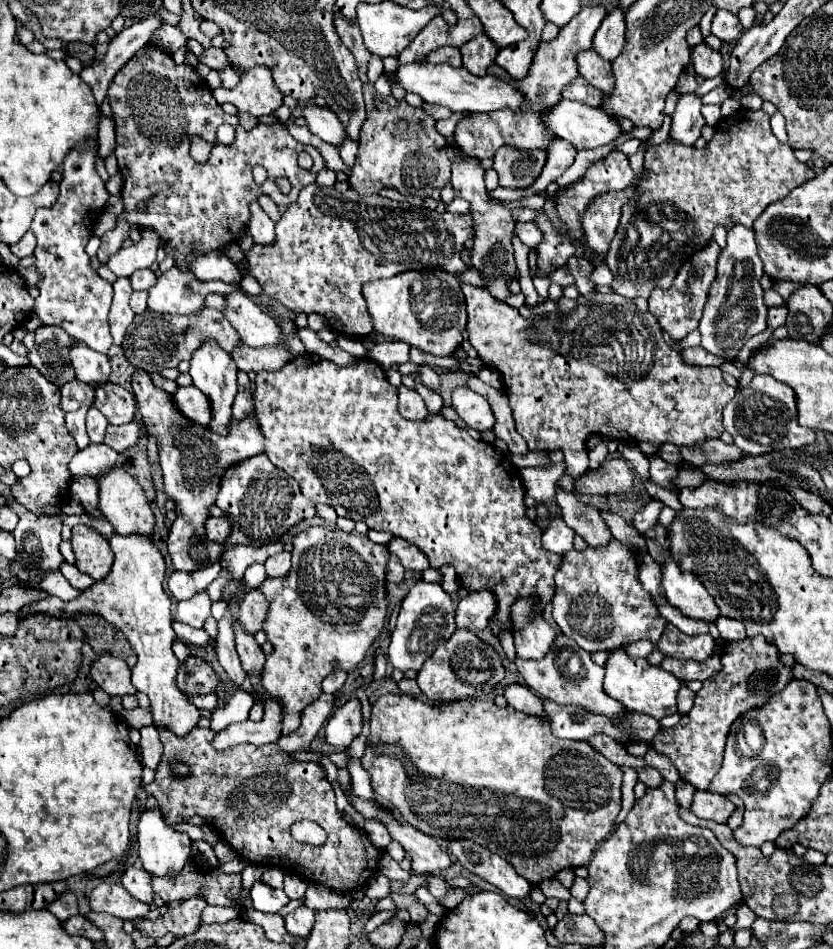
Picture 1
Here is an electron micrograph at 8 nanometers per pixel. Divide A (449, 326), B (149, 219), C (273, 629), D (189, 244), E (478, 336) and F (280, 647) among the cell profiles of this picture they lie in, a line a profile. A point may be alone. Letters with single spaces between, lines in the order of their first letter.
A
B D
C F
E

